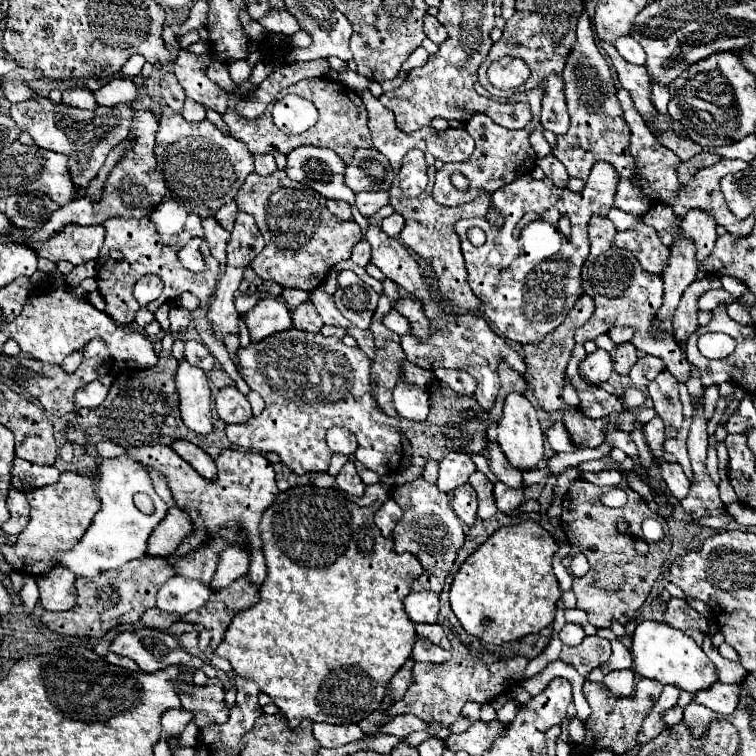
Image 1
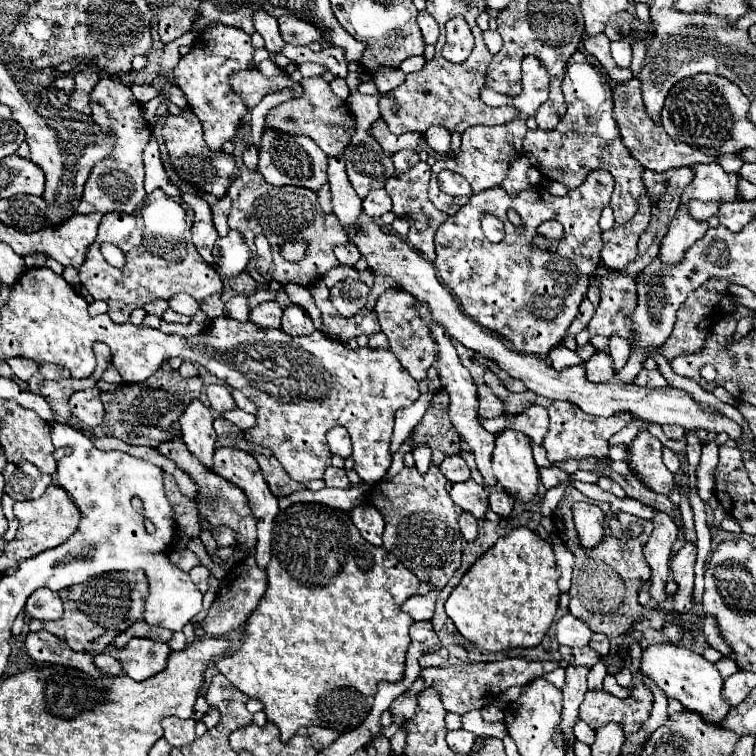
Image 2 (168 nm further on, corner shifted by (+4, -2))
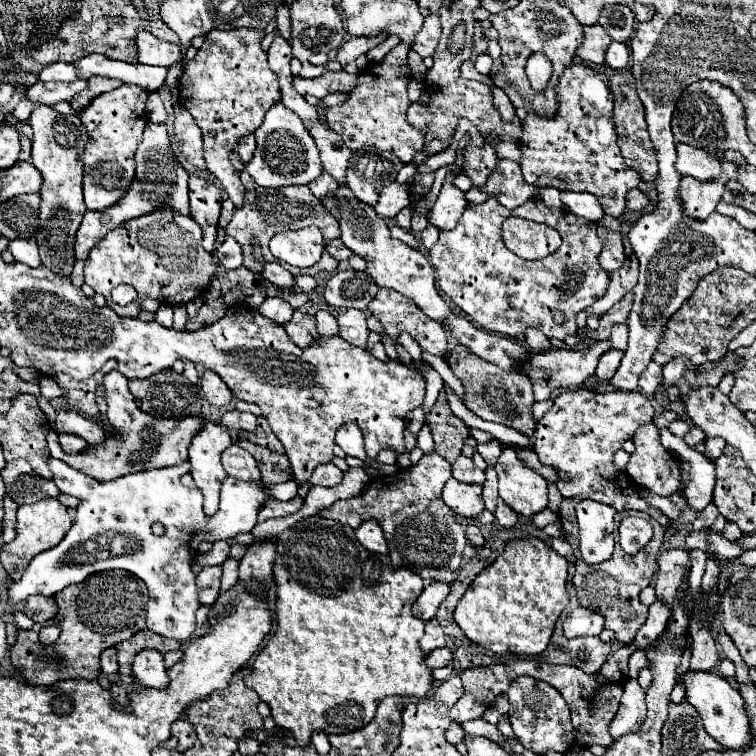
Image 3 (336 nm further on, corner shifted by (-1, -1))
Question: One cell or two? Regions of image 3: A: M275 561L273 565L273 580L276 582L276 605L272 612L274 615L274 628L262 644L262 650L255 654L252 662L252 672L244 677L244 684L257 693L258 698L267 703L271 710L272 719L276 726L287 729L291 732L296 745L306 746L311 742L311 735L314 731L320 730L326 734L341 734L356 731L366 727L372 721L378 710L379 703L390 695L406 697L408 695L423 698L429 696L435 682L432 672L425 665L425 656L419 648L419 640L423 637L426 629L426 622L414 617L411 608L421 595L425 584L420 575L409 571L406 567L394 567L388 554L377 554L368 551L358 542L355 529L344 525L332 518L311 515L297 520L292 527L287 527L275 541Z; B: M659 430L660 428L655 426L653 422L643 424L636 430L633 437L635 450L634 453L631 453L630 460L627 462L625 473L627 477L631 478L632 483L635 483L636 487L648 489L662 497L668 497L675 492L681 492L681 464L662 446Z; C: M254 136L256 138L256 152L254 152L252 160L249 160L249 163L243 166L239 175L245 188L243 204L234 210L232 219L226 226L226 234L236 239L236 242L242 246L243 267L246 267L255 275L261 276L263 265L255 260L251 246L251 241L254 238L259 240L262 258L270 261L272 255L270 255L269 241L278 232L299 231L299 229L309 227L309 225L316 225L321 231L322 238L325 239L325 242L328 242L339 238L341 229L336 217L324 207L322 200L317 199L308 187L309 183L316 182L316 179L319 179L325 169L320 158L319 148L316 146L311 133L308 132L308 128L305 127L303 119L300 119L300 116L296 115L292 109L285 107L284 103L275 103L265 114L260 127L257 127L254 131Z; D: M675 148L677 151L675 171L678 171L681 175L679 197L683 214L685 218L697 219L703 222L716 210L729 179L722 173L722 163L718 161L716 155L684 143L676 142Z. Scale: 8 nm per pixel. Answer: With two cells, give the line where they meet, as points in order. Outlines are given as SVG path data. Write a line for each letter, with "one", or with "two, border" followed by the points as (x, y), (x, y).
A: one
B: one
C: two, border (242, 170), (245, 170), (261, 186), (307, 185)
D: two, border (723, 175), (712, 181), (698, 181), (688, 174), (681, 176)

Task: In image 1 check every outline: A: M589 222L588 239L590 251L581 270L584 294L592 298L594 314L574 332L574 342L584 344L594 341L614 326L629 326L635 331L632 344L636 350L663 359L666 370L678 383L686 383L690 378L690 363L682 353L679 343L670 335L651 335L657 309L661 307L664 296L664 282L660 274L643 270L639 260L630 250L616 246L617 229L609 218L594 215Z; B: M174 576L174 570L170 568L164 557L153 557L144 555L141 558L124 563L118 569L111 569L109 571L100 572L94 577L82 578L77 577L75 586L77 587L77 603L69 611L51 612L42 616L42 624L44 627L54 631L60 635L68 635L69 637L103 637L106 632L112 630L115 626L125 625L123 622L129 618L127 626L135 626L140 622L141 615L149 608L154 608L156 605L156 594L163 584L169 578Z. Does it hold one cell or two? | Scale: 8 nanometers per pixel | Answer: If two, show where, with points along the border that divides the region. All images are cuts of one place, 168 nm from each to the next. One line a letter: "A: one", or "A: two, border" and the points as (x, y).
A: one
B: one

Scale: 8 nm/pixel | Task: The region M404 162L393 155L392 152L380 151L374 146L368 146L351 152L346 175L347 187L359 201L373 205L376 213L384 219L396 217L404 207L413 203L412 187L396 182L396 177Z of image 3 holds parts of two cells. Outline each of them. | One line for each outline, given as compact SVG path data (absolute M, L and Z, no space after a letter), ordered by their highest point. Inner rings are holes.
M368 146L351 152L346 175L347 187L359 201L373 205L384 186L396 182L404 162L392 152Z
M392 182L380 190L379 199L374 204L374 209L378 215L384 219L396 217L404 207L409 207L413 203L411 192L412 187Z

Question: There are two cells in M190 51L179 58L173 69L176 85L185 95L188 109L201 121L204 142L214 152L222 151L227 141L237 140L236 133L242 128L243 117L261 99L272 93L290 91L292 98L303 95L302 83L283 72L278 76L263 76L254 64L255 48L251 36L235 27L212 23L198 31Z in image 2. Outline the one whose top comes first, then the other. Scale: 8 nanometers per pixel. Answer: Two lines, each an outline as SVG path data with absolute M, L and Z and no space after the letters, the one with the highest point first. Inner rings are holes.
M212 23L205 27L203 31L198 31L198 35L193 45L190 46L188 54L179 58L179 64L176 65L173 72L176 85L181 88L183 95L185 95L188 104L187 108L201 121L204 142L207 143L210 150L220 152L227 141L237 140L236 133L242 128L243 117L248 111L248 107L245 106L240 96L236 95L235 91L232 91L230 77L236 72L256 69L256 64L254 64L253 60L256 50L252 46L250 34L239 28Z
M256 69L236 72L230 77L230 86L248 109L254 108L262 98L272 93L290 91L293 99L303 95L302 83L292 80L285 71L278 76L263 76Z

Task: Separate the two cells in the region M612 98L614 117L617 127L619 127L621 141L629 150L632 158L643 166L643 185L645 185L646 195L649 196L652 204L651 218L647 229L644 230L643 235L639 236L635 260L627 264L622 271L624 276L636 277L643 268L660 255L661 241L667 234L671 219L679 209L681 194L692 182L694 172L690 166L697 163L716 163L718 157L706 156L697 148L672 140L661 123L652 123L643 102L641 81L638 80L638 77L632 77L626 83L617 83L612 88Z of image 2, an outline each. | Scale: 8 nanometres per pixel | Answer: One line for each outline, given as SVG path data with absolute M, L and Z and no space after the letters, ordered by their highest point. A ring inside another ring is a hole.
M632 77L626 83L617 83L612 88L613 112L619 127L621 141L629 150L632 158L643 166L643 169L652 172L665 172L679 167L690 167L697 163L716 163L718 157L706 156L697 148L688 144L672 140L665 132L661 123L652 123L652 120L645 108L641 95L641 81L638 77Z
M690 167L673 168L665 172L652 172L652 170L643 169L643 185L645 185L646 195L649 196L652 204L651 218L643 235L639 236L635 260L627 264L622 271L624 276L636 277L639 272L642 272L643 268L660 255L661 241L667 234L671 219L673 219L675 212L679 209L681 194L685 191L686 186L691 184L693 176L694 172Z

